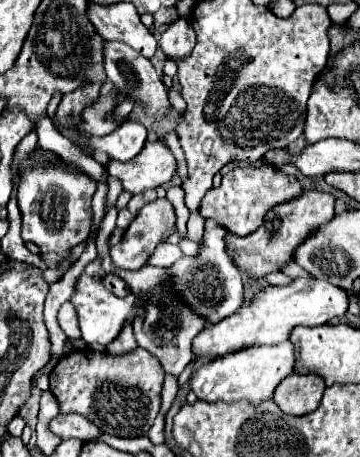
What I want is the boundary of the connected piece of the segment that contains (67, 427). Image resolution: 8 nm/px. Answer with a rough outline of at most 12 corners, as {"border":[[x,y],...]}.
{"border":[[57,414],[49,428],[63,440],[97,440],[101,430],[81,414]]}

